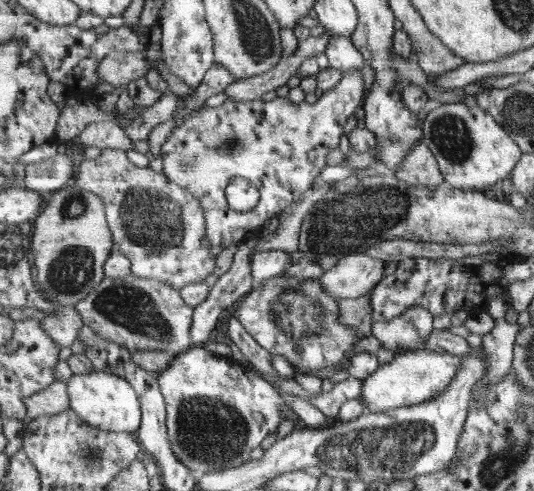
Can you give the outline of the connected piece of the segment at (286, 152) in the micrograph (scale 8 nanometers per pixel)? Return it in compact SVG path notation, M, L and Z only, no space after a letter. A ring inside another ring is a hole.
M361 68L344 73L340 83L331 91L325 92L313 105L291 103L288 98L275 98L273 101L250 100L235 102L226 100L221 106L202 108L191 119L175 125L171 135L161 146L163 173L172 182L189 190L201 201L208 219L208 236L213 245L229 247L249 239L252 229L262 228L267 218L279 217L297 200L304 197L316 184L317 177L325 171L329 153L339 147L339 137L343 127L354 115L355 109L364 101L365 79ZM237 177L245 177L259 190L260 200L251 212L238 212L232 209L227 199L227 188Z

